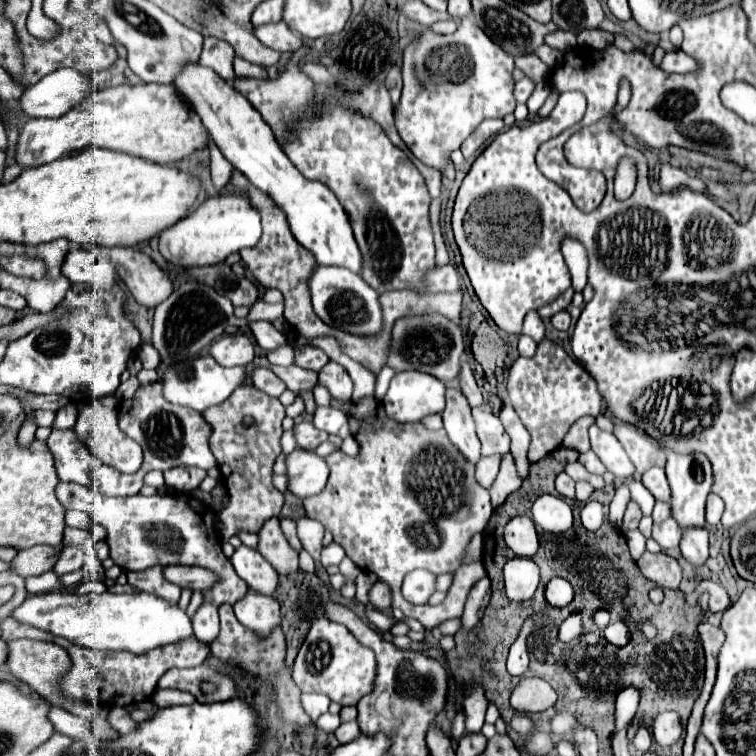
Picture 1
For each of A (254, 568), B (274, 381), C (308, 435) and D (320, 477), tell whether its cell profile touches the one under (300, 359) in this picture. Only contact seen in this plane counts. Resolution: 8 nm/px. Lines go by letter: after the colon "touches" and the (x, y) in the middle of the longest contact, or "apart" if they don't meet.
A: apart
B: apart
C: apart
D: apart

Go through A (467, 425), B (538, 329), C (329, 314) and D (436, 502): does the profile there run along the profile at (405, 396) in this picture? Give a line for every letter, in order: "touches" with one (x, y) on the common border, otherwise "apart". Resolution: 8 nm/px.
A: touches (444, 399)
B: apart
C: apart
D: touches (396, 419)

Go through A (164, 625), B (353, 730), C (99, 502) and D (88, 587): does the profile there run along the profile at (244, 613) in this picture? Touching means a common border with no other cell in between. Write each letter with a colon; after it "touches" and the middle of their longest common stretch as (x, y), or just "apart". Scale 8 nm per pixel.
A: apart
B: apart
C: touches (241, 597)
D: apart

